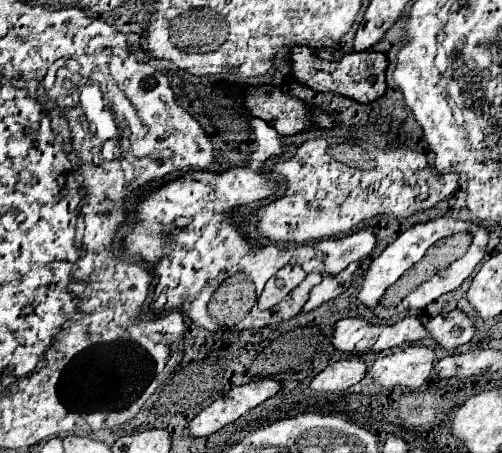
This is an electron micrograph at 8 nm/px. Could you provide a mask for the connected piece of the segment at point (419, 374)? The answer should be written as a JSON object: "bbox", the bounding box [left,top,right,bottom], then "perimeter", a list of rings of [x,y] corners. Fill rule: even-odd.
{"bbox":[370,346,436,388],"perimeter":[[[408,346],[386,358],[374,360],[370,374],[384,388],[422,386],[436,364],[436,352],[428,346]]]}

